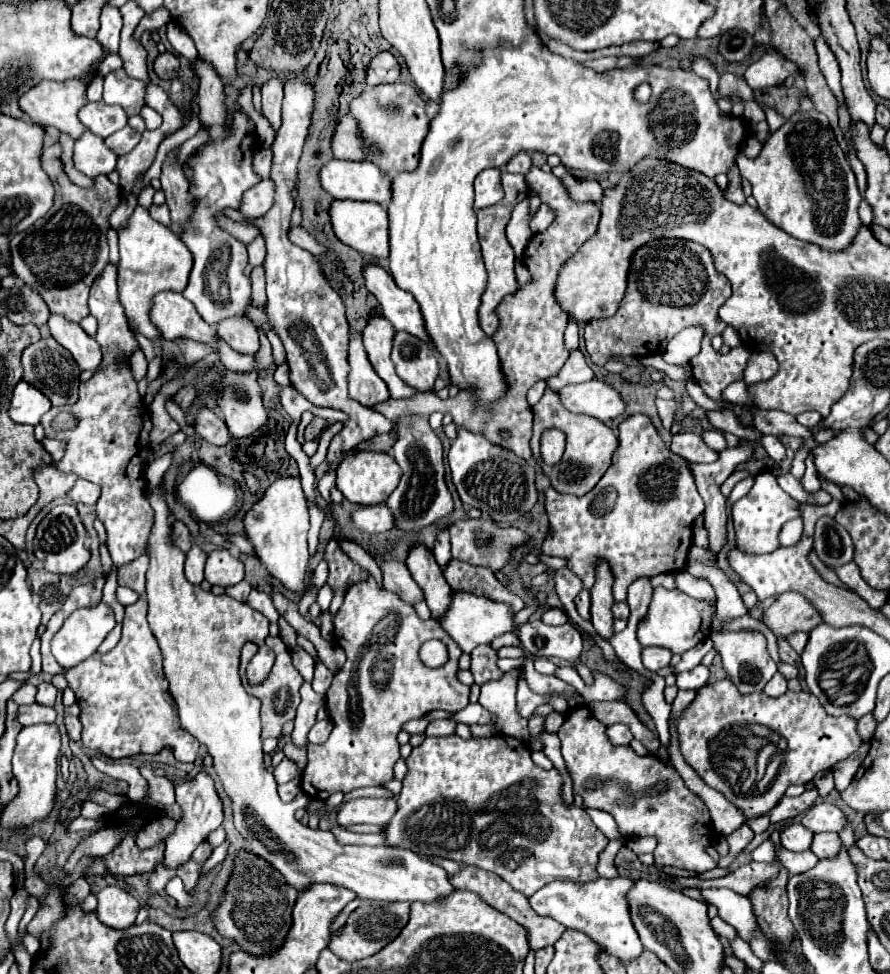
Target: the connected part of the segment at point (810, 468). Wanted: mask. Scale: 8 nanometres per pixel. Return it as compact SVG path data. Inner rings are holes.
M809 453L809 457L805 459L805 465L807 465L807 471L805 471L805 475L801 477L801 485L803 485L803 489L807 491L807 493L815 493L815 491L819 491L819 479L817 479L817 469L815 469L815 463L813 463L813 453Z

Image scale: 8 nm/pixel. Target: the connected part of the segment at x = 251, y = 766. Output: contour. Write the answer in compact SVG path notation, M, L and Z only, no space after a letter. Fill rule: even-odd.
M161 487L151 489L149 503L151 503L151 507L155 509L155 525L153 525L151 539L149 539L149 557L151 557L151 563L149 563L149 571L147 571L147 603L149 603L149 615L147 615L147 621L149 621L149 627L151 627L153 635L155 635L155 637L157 637L157 641L159 641L159 647L161 647L163 657L165 657L165 659L163 659L165 677L167 677L167 681L169 681L169 691L171 695L173 695L175 703L177 703L177 712L179 719L181 719L181 727L183 727L185 731L189 731L189 733L191 733L191 735L193 735L199 743L201 743L201 745L205 745L205 747L207 747L207 751L209 751L209 755L213 757L215 773L217 773L217 777L221 779L223 789L225 789L225 793L229 795L229 799L231 799L231 803L233 803L233 823L235 823L237 831L243 835L243 839L249 843L249 849L251 849L253 853L257 853L259 857L267 859L267 861L269 861L269 863L271 863L277 871L281 871L281 875L285 877L285 881L287 881L291 887L297 887L297 891L305 891L305 887L311 887L313 883L331 883L331 885L341 885L341 887L347 887L347 889L355 891L359 899L371 899L371 901L375 899L375 901L409 901L409 903L413 903L413 901L421 901L421 903L433 903L433 901L441 901L441 899L449 897L449 895L455 891L455 887L451 885L447 871L445 871L443 867L439 867L437 863L431 863L429 859L419 857L417 853L413 853L413 851L405 851L405 849L399 849L399 847L395 847L395 849L393 849L393 847L357 847L357 845L339 845L339 843L335 841L335 837L333 837L329 831L321 831L321 829L319 829L319 831L313 831L313 829L309 829L309 827L301 825L301 823L295 819L295 811L299 808L304 808L310 801L309 795L306 796L304 791L299 792L295 799L290 803L283 803L283 801L281 801L281 797L279 797L279 793L277 793L277 781L275 781L273 773L265 769L265 763L263 763L263 749L261 749L261 721L259 721L259 707L261 707L261 701L259 701L257 697L253 697L253 695L249 695L249 693L245 691L245 687L243 687L243 683L241 683L241 677L239 677L239 653L241 653L241 647L243 647L247 641L265 641L265 637L269 635L269 621L267 621L267 617L265 617L265 615L261 615L261 613L259 613L259 611L255 611L255 609L251 609L247 603L235 601L235 599L231 599L231 597L229 597L229 595L225 595L225 593L223 593L223 595L213 595L211 591L203 591L201 587L191 585L191 583L185 579L185 575L183 575L183 561L185 561L185 553L177 551L173 545L169 545L169 531L171 531L171 527L169 527L167 517L171 515L171 511L169 511L169 507L167 507L167 503L165 503L163 489L161 489Z

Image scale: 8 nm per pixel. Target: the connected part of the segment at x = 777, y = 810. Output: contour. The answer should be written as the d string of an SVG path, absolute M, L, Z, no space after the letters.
M817 788L805 791L798 797L784 795L779 803L771 810L770 822L789 820L809 809L819 797Z

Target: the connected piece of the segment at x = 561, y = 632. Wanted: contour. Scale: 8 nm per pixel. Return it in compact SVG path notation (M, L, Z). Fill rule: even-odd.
M527 621L523 627L519 627L519 639L523 643L523 649L533 657L557 657L569 661L577 673L585 679L585 683L591 683L591 675L585 663L581 663L583 653L583 637L571 623L551 627L543 621Z

